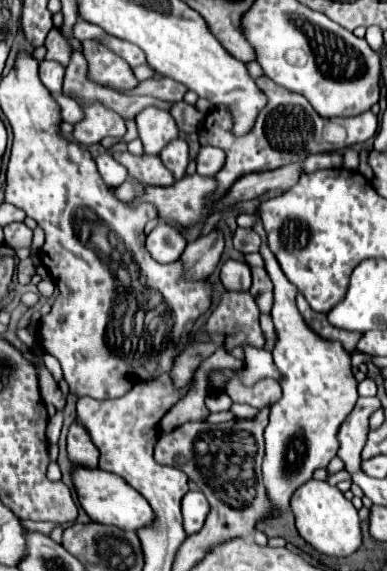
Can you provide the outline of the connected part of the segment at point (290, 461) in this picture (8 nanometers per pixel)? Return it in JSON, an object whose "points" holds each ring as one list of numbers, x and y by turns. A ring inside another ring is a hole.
{"points":[[263,243,261,255,265,269,275,287,275,305,271,311,277,345,273,359,283,373,283,397,269,409,269,425,265,429,265,459,263,481,269,499,283,513,289,509,289,499,297,487,311,479,315,469,327,469,329,461,337,455,337,431,357,403,357,381,351,371,351,355,341,349,341,343,319,339,319,335,301,319,295,307,297,287,283,275,275,255]]}

